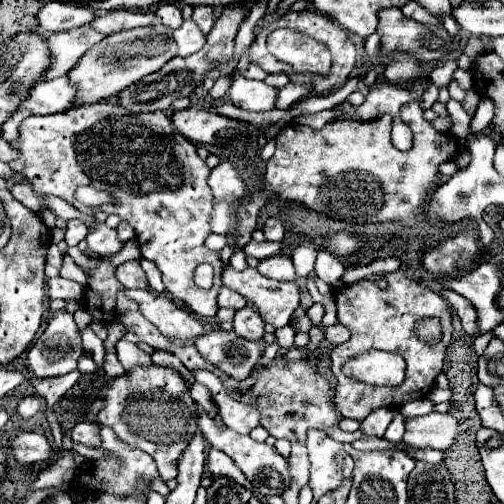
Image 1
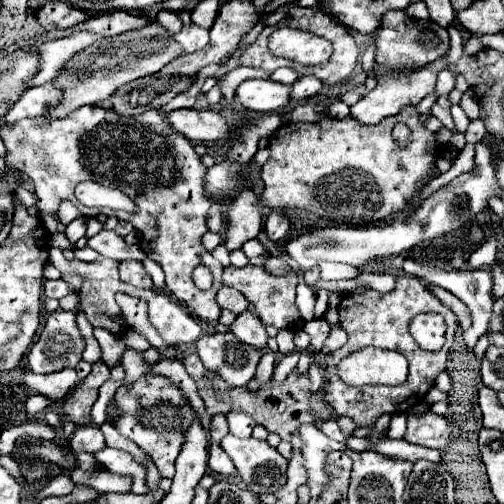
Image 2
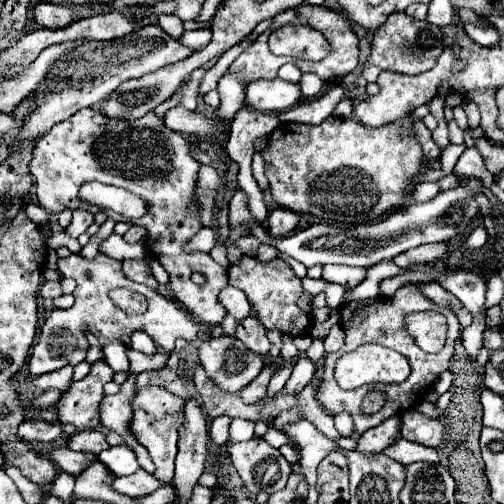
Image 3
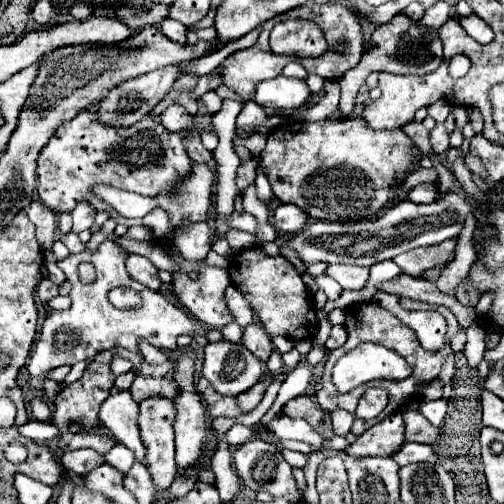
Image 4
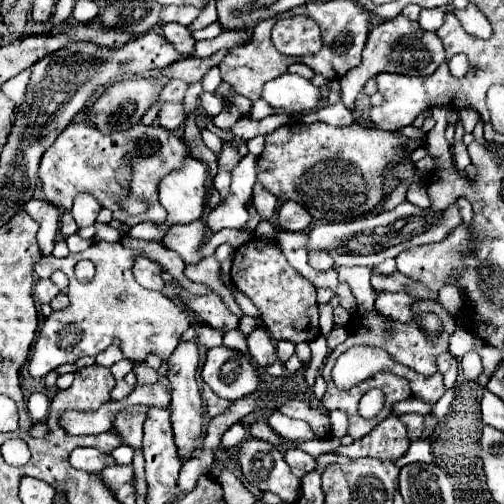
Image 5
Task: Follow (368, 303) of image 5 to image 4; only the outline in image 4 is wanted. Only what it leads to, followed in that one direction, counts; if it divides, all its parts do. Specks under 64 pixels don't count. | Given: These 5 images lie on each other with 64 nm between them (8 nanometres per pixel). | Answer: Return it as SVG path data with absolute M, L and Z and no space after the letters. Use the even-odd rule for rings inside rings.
M332 264L326 268L326 276L334 278L340 286L346 290L360 290L366 284L368 268L360 266L344 266L344 264Z

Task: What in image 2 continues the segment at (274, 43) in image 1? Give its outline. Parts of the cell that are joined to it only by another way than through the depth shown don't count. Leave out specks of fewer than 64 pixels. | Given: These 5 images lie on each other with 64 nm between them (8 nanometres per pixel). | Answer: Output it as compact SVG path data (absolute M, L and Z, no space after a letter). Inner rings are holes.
M286 26L276 28L270 34L268 50L274 56L282 56L304 66L324 66L332 56L332 44L328 44L328 40Z

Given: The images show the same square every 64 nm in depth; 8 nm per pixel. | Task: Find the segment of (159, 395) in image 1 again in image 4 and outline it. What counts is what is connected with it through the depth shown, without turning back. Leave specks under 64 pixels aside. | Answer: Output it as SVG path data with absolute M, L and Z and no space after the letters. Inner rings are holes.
M150 396L142 400L140 404L140 418L138 428L142 436L142 444L146 448L146 458L150 462L150 474L156 484L156 496L160 498L160 492L164 492L166 484L172 484L176 476L176 462L174 462L174 420L176 420L176 404L172 398L164 396Z

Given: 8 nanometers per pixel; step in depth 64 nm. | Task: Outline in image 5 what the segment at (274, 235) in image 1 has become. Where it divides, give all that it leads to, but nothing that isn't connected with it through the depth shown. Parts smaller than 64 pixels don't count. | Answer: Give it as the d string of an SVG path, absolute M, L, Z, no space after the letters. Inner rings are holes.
M284 202L278 210L278 228L288 232L302 232L312 224L312 216L298 202Z

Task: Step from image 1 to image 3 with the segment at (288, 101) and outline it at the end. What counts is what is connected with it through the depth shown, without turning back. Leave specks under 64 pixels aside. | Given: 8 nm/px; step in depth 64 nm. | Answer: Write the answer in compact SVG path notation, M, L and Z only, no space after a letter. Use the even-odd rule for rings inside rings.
M302 74L302 80L300 80L302 98L314 98L318 92L322 92L322 88L324 88L324 82L316 74Z

